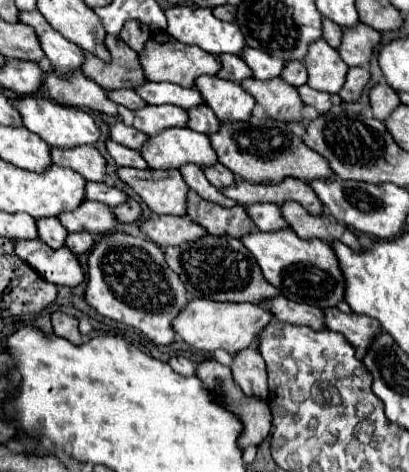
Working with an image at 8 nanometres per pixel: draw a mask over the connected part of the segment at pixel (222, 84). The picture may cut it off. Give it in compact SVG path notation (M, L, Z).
M216 75L198 77L194 87L220 121L248 121L256 103L240 83L218 79Z

